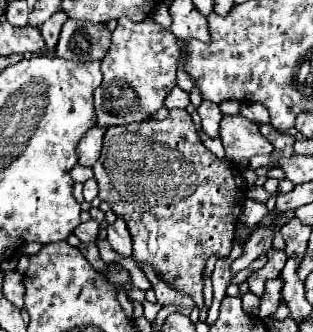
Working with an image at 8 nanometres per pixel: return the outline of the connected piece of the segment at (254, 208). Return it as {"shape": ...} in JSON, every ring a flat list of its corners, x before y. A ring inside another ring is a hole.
{"shape":[[248,198,246,204,244,204,244,212,242,212,242,218,240,218,240,220,254,230,256,224,264,218,266,212,268,212,268,208,266,208,264,202,256,202,256,200,250,200,250,198]]}

